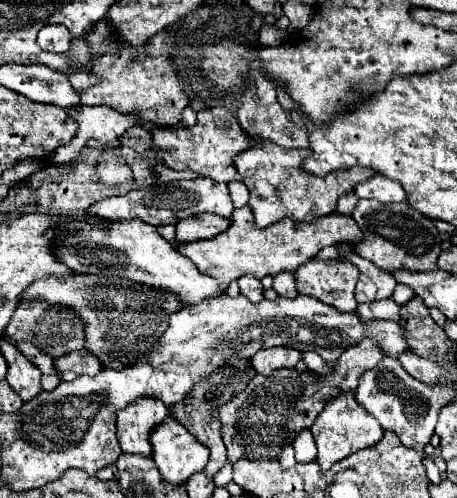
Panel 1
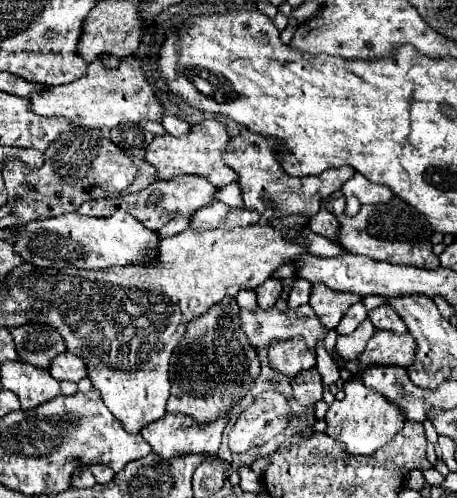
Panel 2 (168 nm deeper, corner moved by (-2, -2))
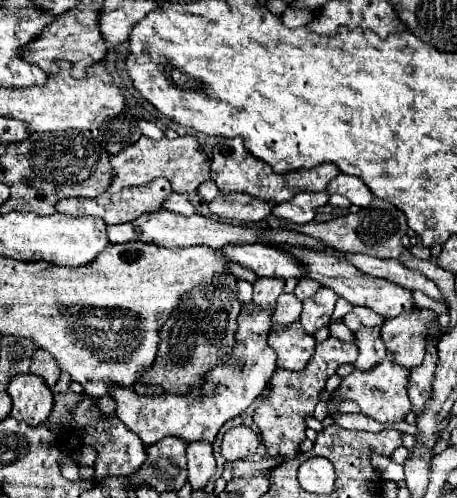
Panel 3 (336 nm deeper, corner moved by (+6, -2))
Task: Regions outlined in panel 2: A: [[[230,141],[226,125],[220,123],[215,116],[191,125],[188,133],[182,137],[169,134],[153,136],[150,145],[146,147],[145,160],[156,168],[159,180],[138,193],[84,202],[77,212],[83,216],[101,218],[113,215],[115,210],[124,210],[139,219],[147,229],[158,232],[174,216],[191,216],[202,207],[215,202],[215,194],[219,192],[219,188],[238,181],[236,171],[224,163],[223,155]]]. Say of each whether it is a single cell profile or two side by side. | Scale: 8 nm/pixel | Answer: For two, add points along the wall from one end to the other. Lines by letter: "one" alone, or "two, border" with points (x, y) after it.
A: two, border (159, 180), (182, 174), (195, 174), (204, 176), (219, 187)

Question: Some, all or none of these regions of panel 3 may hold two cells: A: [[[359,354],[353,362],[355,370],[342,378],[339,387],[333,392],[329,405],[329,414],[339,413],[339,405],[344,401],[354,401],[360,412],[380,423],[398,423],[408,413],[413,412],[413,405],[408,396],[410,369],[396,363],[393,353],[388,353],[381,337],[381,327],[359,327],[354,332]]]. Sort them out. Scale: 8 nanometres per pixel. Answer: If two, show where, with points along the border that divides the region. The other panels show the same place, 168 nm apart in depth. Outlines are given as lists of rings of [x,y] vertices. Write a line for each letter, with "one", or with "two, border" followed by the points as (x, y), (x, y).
A: two, border (388, 353), (373, 366), (355, 370)

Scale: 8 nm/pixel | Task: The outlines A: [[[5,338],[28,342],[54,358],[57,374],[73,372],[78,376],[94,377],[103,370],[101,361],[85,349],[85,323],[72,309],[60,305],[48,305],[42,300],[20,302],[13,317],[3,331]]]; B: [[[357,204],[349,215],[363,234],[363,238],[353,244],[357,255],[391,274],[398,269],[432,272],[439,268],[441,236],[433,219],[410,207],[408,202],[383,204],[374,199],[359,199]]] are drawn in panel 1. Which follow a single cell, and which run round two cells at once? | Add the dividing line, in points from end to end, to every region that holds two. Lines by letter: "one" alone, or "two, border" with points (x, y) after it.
A: two, border (84, 348), (72, 350), (54, 358)
B: one

